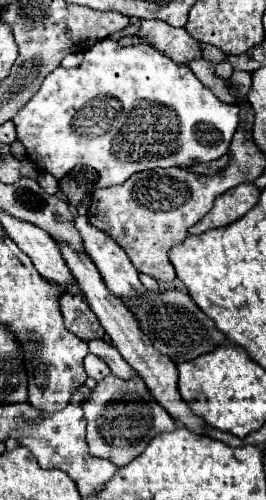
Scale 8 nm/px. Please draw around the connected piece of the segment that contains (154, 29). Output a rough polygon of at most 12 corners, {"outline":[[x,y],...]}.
{"outline":[[131,19],[137,39],[177,65],[203,57],[201,43],[161,19]]}

